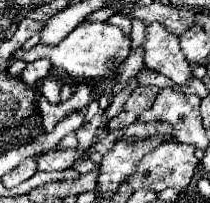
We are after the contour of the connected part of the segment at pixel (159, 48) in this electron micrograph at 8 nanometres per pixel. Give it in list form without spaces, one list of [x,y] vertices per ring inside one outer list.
[[[153,22],[145,28],[145,66],[165,74],[175,84],[185,84],[193,74],[179,48],[179,38],[169,34],[159,22]]]

